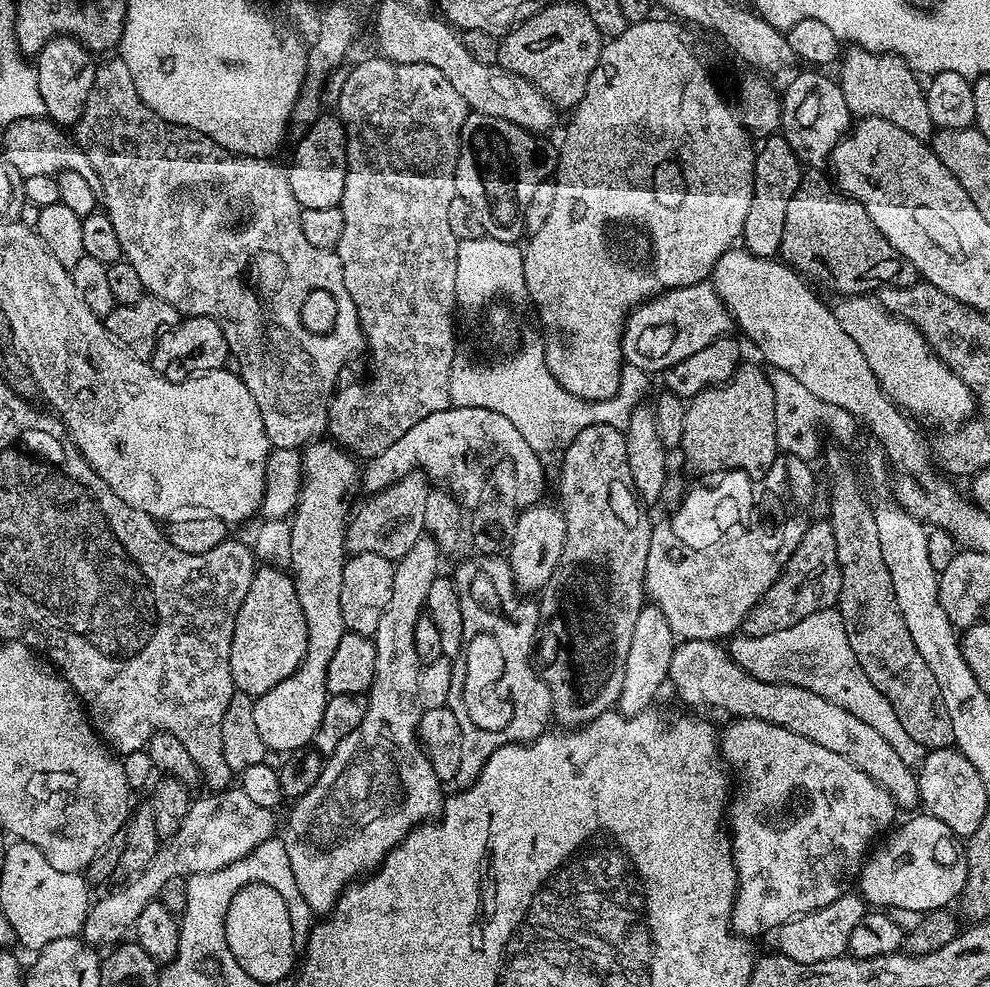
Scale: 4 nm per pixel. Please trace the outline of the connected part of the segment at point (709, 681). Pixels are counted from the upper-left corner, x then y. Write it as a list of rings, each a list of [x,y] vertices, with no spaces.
[[[686,640],[677,643],[674,654],[672,655],[671,679],[676,680],[676,692],[688,704],[700,708],[703,704],[709,704],[712,708],[725,708],[729,712],[729,717],[739,718],[758,718],[771,724],[782,726],[794,734],[802,734],[802,738],[810,738],[810,742],[818,742],[818,746],[826,746],[826,750],[834,750],[834,754],[842,754],[858,770],[862,770],[874,782],[878,782],[883,788],[891,794],[892,801],[897,809],[917,807],[920,804],[920,781],[913,765],[907,764],[898,756],[890,743],[886,742],[882,735],[867,722],[862,722],[849,710],[844,710],[841,706],[836,706],[833,702],[827,701],[826,698],[819,697],[818,694],[812,693],[808,689],[795,684],[771,684],[766,681],[759,681],[758,678],[752,677],[748,672],[736,664],[731,655],[728,656],[723,652],[721,645],[714,640]]]

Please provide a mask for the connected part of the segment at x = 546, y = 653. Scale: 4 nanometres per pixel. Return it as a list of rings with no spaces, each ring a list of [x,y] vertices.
[[[586,426],[582,434],[578,434],[563,449],[564,461],[560,464],[560,496],[564,499],[562,511],[566,522],[566,542],[562,550],[562,558],[550,574],[546,586],[538,596],[540,605],[540,627],[538,639],[534,645],[534,664],[538,669],[542,682],[550,690],[552,699],[552,714],[561,729],[571,730],[589,724],[603,712],[609,711],[619,701],[622,694],[622,678],[626,675],[626,654],[630,654],[630,638],[634,635],[634,626],[638,622],[638,614],[646,606],[644,591],[644,575],[646,574],[646,554],[650,554],[650,538],[654,527],[653,521],[648,521],[645,505],[636,493],[634,478],[630,476],[630,462],[626,462],[626,438],[624,432],[614,426]]]

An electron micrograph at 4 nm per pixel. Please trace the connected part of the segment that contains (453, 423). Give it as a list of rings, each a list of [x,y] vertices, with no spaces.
[[[449,406],[438,410],[438,414],[429,414],[422,422],[410,426],[390,450],[382,450],[382,454],[371,457],[368,464],[363,465],[359,482],[365,493],[381,492],[394,482],[406,478],[412,472],[423,472],[429,481],[446,486],[447,490],[464,506],[475,506],[485,499],[484,491],[488,488],[488,479],[492,476],[492,484],[505,501],[511,502],[517,509],[529,508],[531,504],[539,504],[544,496],[544,464],[541,453],[530,450],[526,438],[518,434],[514,422],[509,422],[503,414],[494,414],[494,410],[482,410],[478,406]]]

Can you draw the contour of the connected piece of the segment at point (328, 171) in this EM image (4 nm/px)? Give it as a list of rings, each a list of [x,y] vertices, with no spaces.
[[[322,114],[313,124],[307,125],[304,137],[296,144],[292,152],[292,165],[287,165],[286,171],[290,190],[294,190],[294,198],[300,203],[301,209],[313,208],[314,210],[326,210],[339,205],[342,198],[342,190],[346,186],[346,134],[344,124],[335,115]]]

